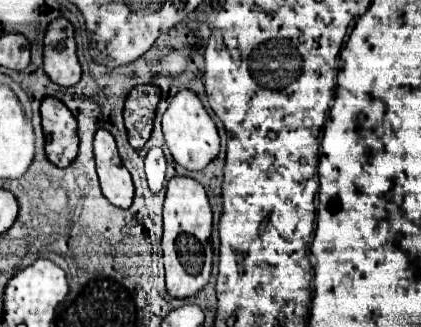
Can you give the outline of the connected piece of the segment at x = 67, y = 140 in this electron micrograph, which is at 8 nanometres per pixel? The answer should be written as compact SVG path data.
M45 98L41 102L43 134L45 134L45 154L49 162L59 168L69 166L77 156L77 120L69 108L57 98Z

